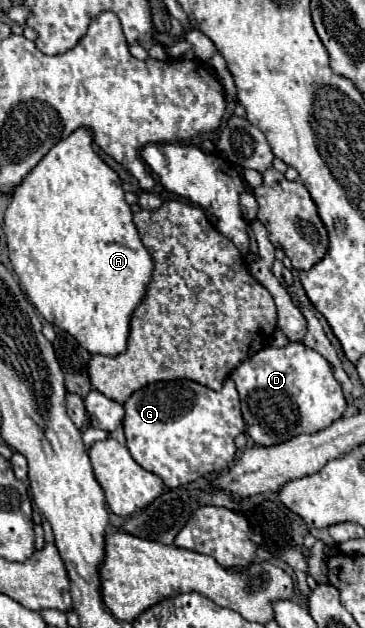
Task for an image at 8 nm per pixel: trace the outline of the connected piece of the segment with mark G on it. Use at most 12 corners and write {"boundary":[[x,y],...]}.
{"boundary":[[231,378],[147,384],[123,404],[133,460],[183,486],[235,460]]}

